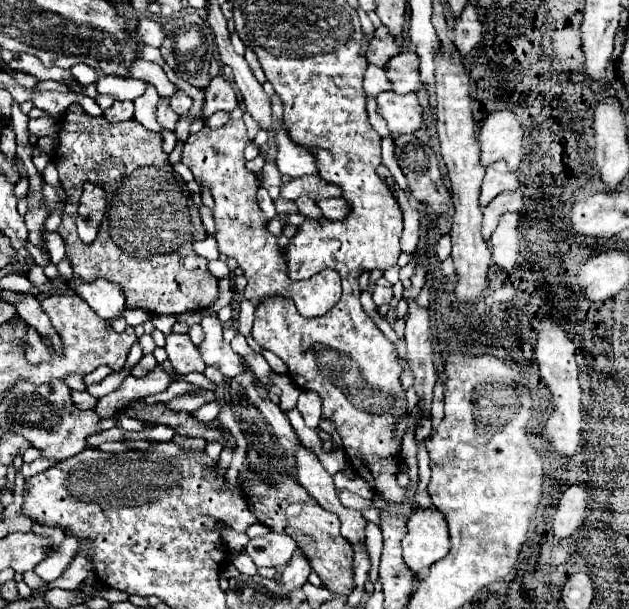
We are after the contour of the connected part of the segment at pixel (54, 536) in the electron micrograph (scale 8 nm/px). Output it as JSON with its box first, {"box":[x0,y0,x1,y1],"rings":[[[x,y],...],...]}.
{"box":[33,522,65,546],"rings":[[[37,522],[33,524],[33,532],[39,534],[39,536],[49,536],[55,546],[59,546],[63,542],[63,538],[65,538],[65,532],[61,528],[57,528],[57,526],[45,526],[45,524],[37,524]]]}

